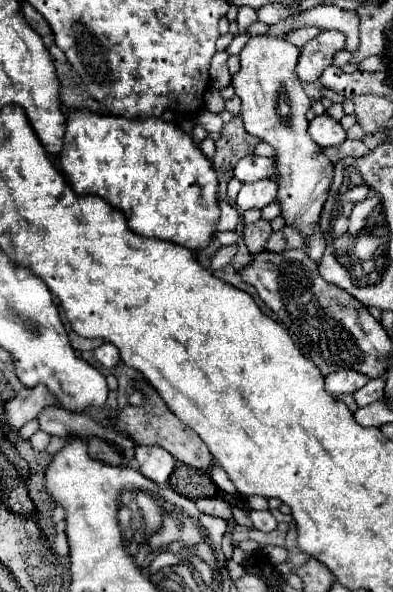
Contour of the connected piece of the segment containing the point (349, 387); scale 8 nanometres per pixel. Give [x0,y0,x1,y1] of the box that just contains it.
[326,371,366,395]

